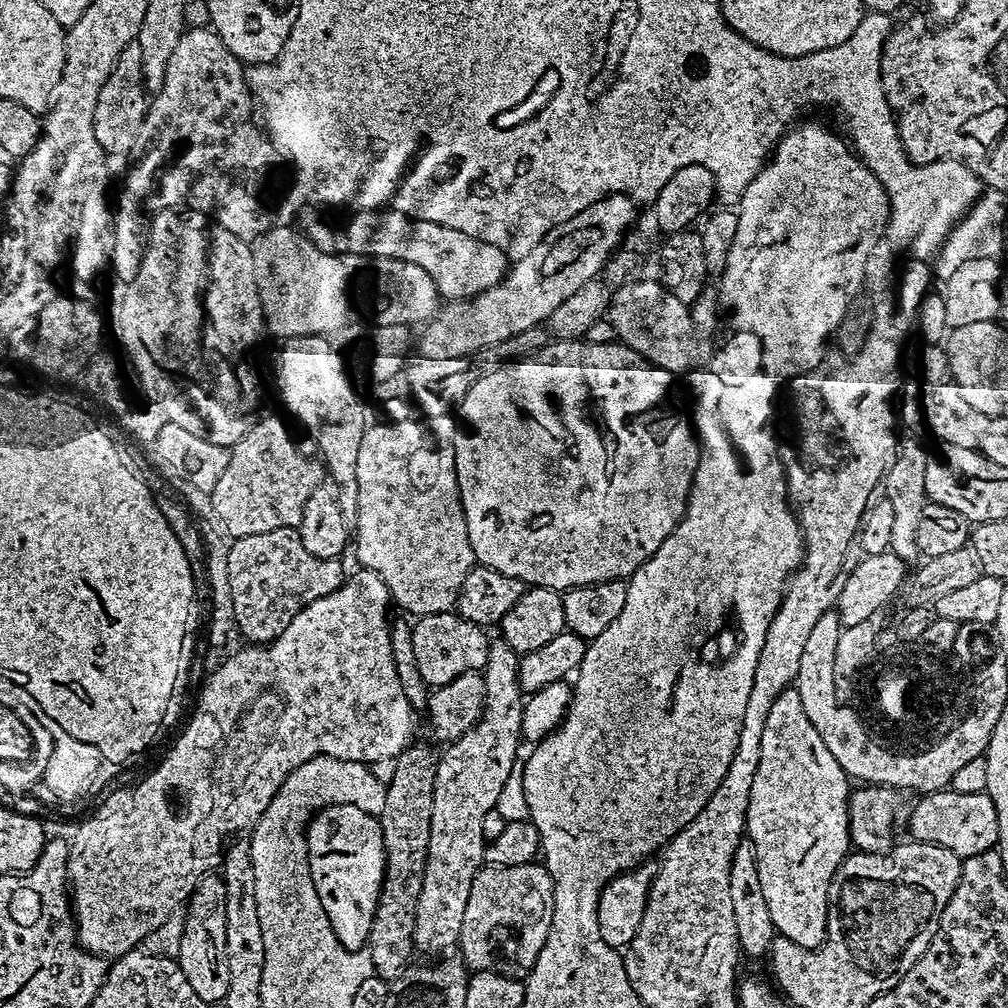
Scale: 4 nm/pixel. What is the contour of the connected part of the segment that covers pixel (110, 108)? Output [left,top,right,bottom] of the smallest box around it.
[94,40,150,157]

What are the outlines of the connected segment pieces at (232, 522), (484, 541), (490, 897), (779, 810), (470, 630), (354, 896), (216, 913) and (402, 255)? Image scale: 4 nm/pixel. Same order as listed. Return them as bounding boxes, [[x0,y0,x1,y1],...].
[[210,416,326,537],[454,342,700,590],[459,863,554,974],[744,687,850,948],[411,610,490,689],[307,804,387,952],[178,875,230,1005],[310,210,510,302]]

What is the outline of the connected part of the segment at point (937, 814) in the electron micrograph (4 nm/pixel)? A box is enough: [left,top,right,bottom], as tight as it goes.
[910,788,999,859]

